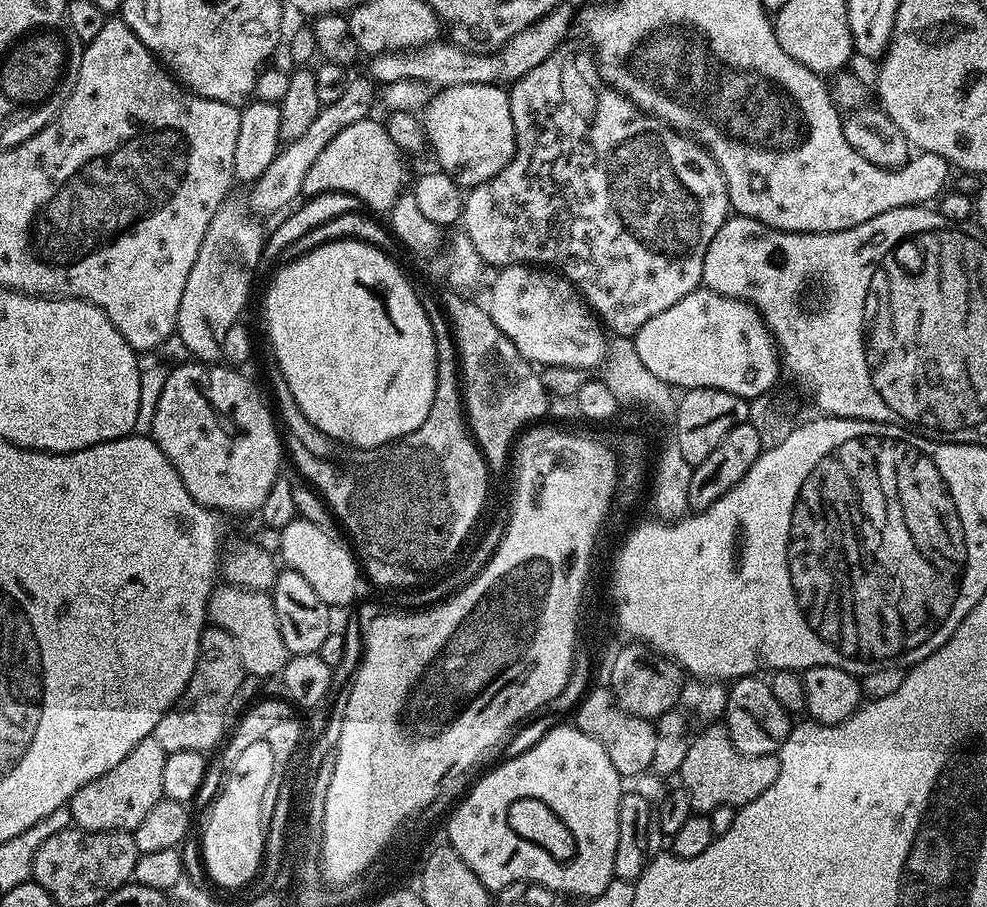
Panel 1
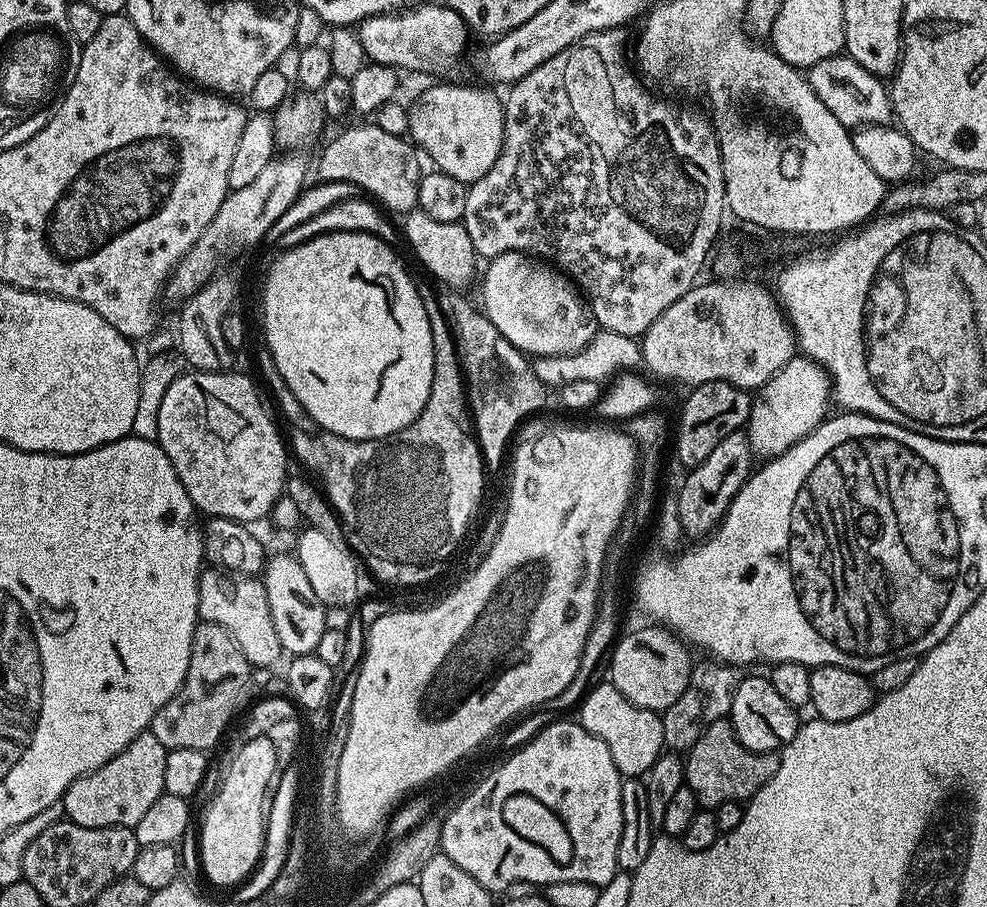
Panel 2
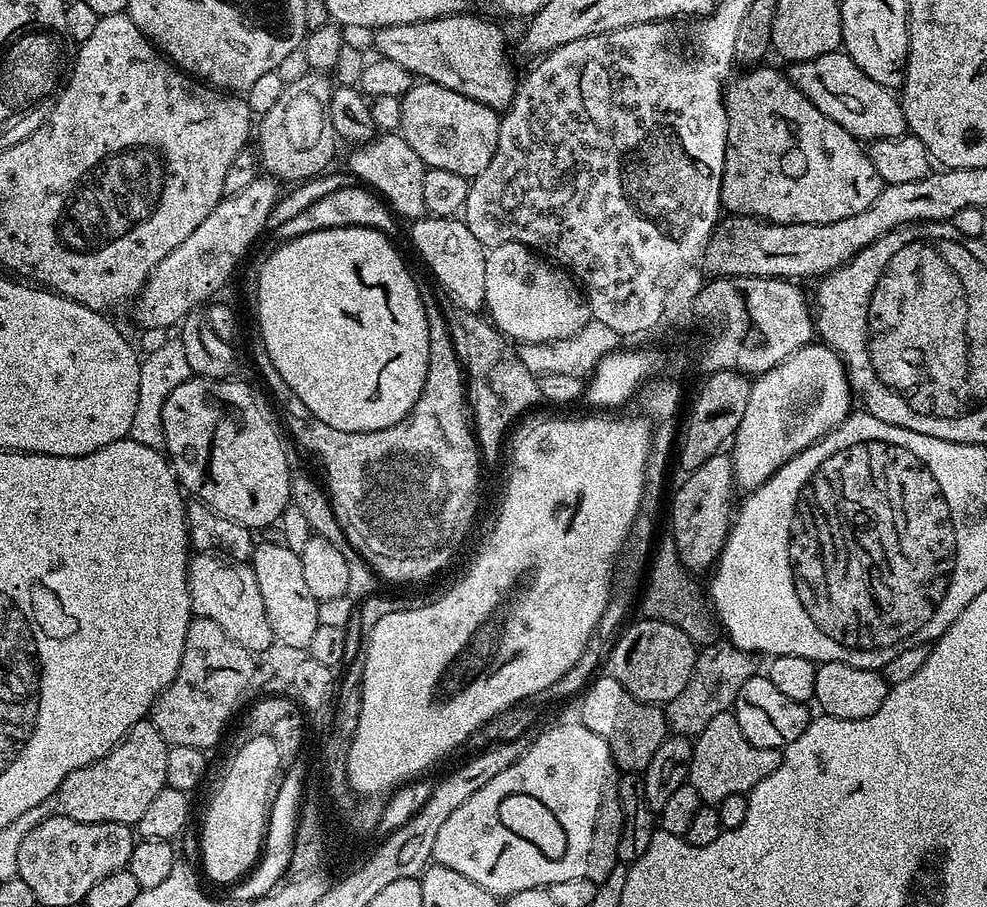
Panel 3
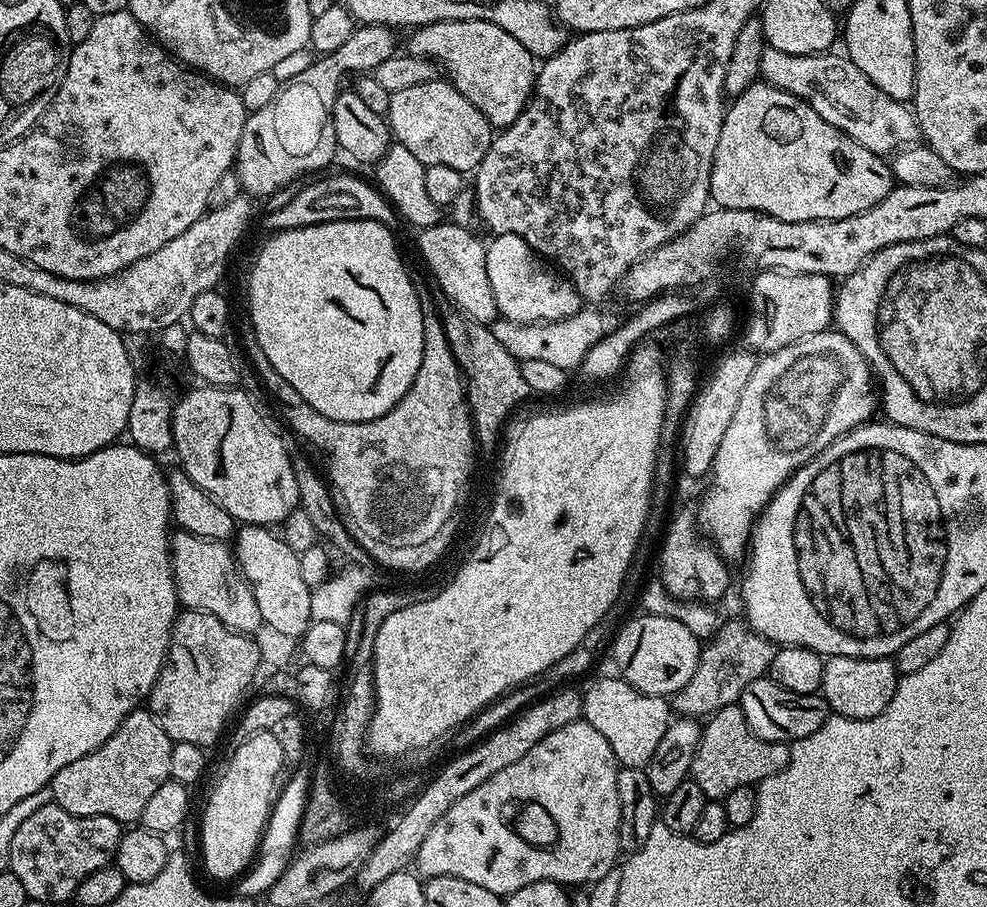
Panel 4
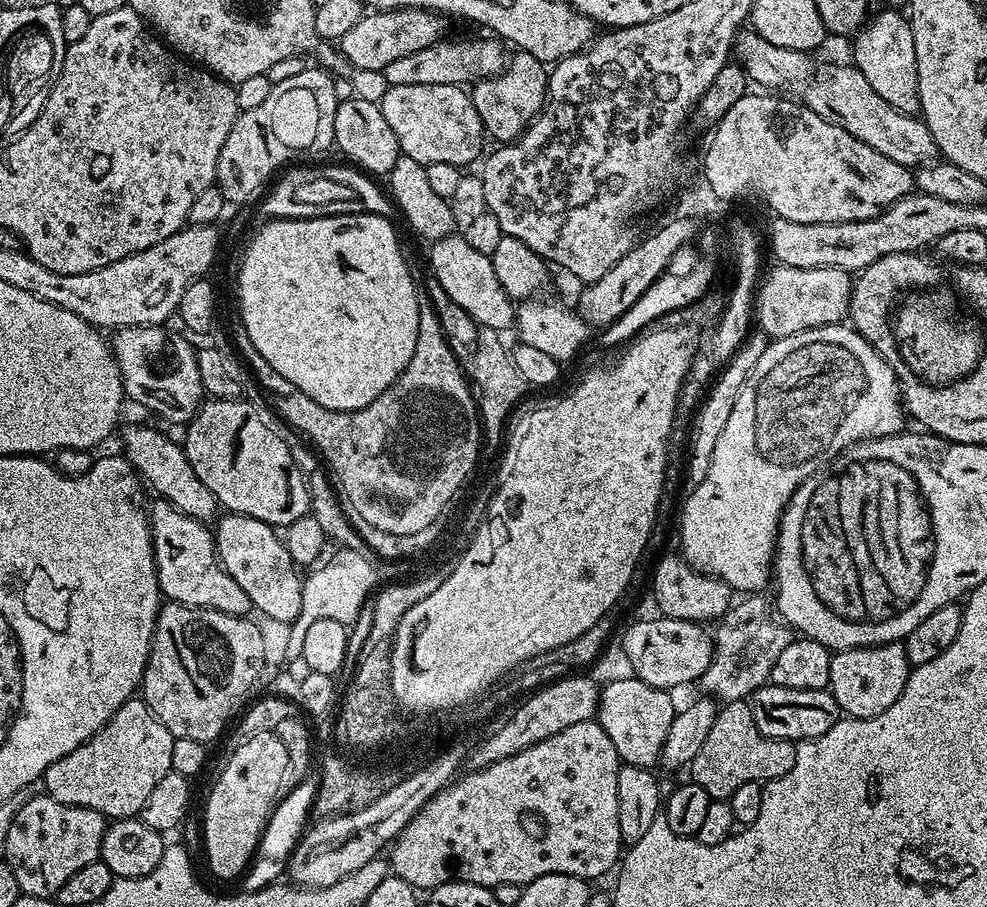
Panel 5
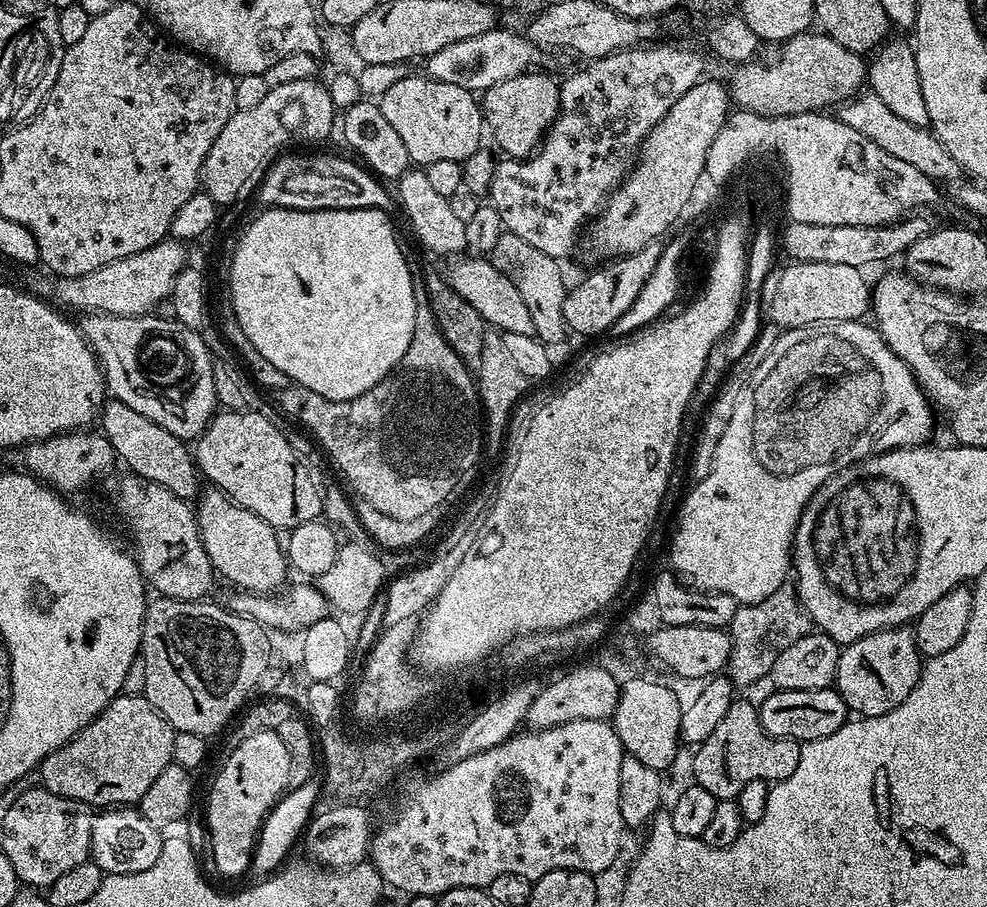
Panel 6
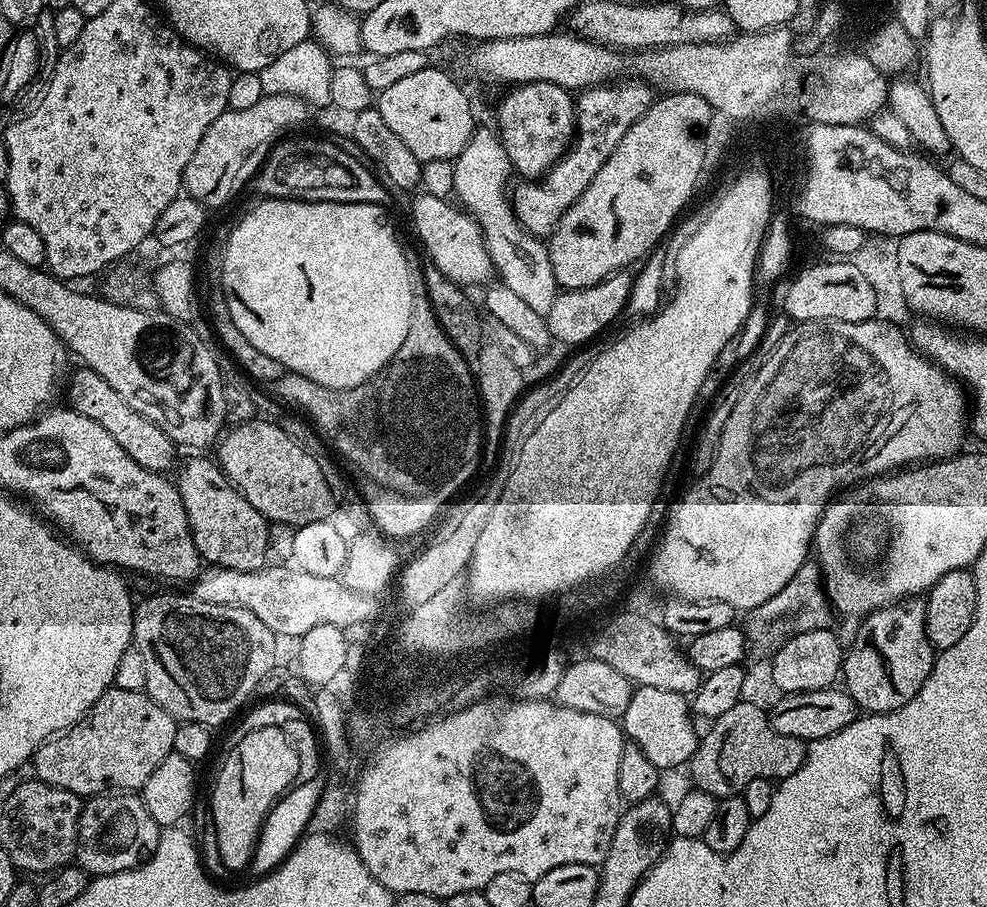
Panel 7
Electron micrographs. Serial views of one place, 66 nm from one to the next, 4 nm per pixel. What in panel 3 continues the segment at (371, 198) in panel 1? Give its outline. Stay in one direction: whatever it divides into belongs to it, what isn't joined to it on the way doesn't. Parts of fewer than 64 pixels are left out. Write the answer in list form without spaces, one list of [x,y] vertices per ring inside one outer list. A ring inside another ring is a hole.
[[[380,134],[351,150],[353,152],[348,156],[347,171],[355,179],[357,176],[357,181],[379,193],[397,217],[405,216],[408,222],[415,222],[425,215],[422,202],[422,174],[426,165],[422,158],[418,158],[418,154],[414,154],[414,150],[410,150],[403,136]]]

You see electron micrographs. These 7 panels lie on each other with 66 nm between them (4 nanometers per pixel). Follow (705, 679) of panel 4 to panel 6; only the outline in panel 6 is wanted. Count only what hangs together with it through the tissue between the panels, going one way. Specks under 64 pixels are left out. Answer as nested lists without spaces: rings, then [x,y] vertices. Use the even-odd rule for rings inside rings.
[[[788,586],[770,594],[770,598],[762,602],[737,607],[730,625],[732,649],[726,669],[726,675],[733,685],[747,686],[769,675],[774,666],[774,658],[778,658],[786,646],[791,646],[793,642],[798,642],[798,638],[813,631],[811,619],[813,617],[806,611],[799,595]]]

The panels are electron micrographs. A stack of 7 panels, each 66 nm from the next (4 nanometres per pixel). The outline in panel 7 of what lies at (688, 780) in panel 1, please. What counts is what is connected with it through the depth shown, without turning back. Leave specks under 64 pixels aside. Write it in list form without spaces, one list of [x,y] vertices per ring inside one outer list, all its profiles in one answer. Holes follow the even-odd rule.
[[[742,699],[726,714],[713,719],[710,726],[712,729],[699,737],[696,753],[690,761],[691,783],[717,798],[743,793],[746,785],[754,782],[754,778],[782,781],[794,774],[798,766],[802,766],[808,753],[805,741],[778,734],[767,711]]]

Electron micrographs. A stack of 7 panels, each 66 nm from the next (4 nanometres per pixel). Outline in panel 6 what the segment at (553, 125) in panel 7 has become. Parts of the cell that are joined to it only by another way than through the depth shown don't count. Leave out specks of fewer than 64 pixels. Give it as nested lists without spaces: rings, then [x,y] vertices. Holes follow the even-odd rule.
[[[544,70],[523,72],[482,93],[482,115],[487,135],[504,151],[505,157],[523,160],[540,147],[548,127],[560,113],[560,85],[557,77],[547,76]]]

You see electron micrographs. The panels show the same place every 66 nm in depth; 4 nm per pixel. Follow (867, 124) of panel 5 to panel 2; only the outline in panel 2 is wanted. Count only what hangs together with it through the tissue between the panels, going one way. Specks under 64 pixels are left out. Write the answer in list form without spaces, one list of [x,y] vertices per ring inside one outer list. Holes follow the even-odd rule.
[[[847,54],[831,56],[807,69],[806,75],[814,94],[838,122],[845,124],[849,130],[860,128],[863,124],[888,124],[893,119],[892,97],[885,81],[881,77],[870,74],[854,58]]]

